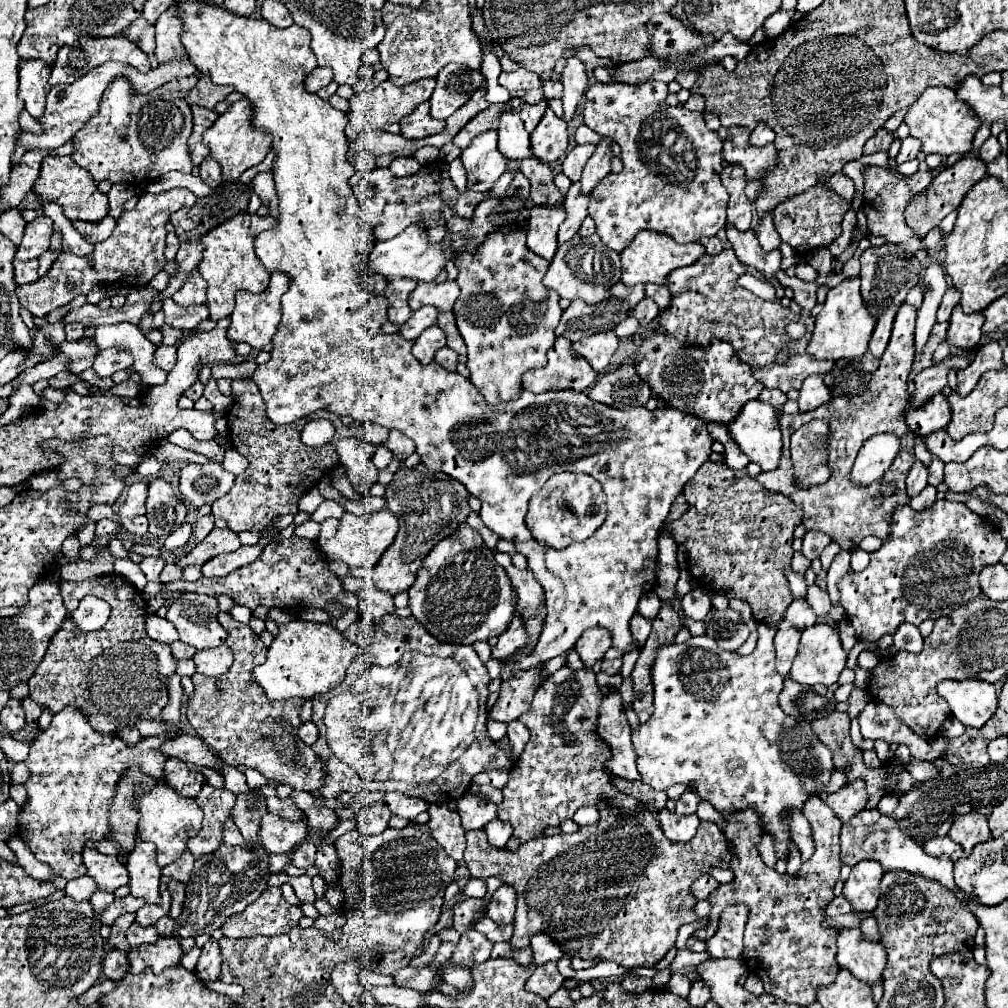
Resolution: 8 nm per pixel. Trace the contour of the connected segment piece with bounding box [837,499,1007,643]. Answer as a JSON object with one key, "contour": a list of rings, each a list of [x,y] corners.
{"contour":[[[939,499],[931,509],[927,511],[913,511],[909,505],[895,509],[893,521],[891,521],[893,537],[883,541],[883,547],[875,553],[871,553],[871,563],[861,573],[849,573],[839,579],[837,587],[841,591],[841,605],[855,627],[857,639],[875,643],[883,635],[895,635],[901,623],[913,623],[921,625],[925,619],[939,619],[961,605],[965,605],[969,599],[981,595],[979,587],[979,573],[985,565],[993,565],[1001,559],[1005,553],[1003,537],[999,535],[999,529],[985,517],[975,515],[971,509],[967,509],[963,503]]]}

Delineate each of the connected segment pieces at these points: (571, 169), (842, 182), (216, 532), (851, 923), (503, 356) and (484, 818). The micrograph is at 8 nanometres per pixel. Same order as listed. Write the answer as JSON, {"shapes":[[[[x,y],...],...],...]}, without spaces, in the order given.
{"shapes":[[[[575,145],[567,157],[565,157],[565,163],[563,163],[563,173],[575,183],[579,181],[581,177],[581,171],[583,171],[583,165],[587,163],[587,159],[593,155],[595,151],[595,145]]],[[[835,173],[835,177],[831,175],[827,181],[823,181],[825,185],[833,185],[833,189],[843,197],[843,199],[853,199],[853,181],[849,177],[845,177],[843,173]]],[[[213,529],[207,539],[203,539],[191,553],[187,553],[185,557],[177,559],[175,565],[179,569],[185,569],[189,565],[203,565],[205,561],[221,555],[221,553],[231,553],[235,549],[239,549],[241,543],[237,539],[237,535],[229,529]]],[[[851,911],[847,914],[835,916],[832,918],[826,918],[823,921],[824,927],[848,927],[848,928],[857,928],[860,926],[861,920],[858,914],[854,911]]],[[[515,231],[511,235],[491,233],[473,255],[463,253],[455,257],[455,265],[459,267],[457,285],[461,287],[461,293],[453,305],[453,315],[457,329],[467,345],[467,367],[471,371],[471,383],[483,393],[487,405],[495,407],[519,397],[521,375],[525,371],[543,367],[547,363],[545,353],[555,341],[555,327],[559,325],[563,313],[559,307],[561,297],[543,285],[549,261],[527,249],[523,231]]],[[[467,793],[457,801],[457,805],[459,805],[457,813],[461,817],[461,825],[467,831],[483,829],[489,821],[493,821],[497,817],[497,805],[481,795]]]]}

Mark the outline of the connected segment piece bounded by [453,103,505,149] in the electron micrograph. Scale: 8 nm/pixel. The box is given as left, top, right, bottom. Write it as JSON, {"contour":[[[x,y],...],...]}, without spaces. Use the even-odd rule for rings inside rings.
{"contour":[[[491,105],[489,109],[485,109],[485,111],[481,111],[481,113],[477,113],[457,135],[455,135],[455,139],[453,139],[453,143],[457,145],[457,147],[461,147],[461,149],[465,149],[465,147],[469,147],[469,143],[471,143],[471,139],[475,139],[477,135],[481,135],[481,133],[485,133],[485,131],[497,131],[499,129],[499,113],[503,113],[503,109],[505,109],[505,105]]]}

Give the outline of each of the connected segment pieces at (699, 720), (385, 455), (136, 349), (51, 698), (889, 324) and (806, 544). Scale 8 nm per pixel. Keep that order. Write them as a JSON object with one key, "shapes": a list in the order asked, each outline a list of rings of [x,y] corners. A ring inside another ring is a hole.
{"shapes":[[[[757,625],[759,631],[759,643],[757,649],[751,655],[739,655],[739,653],[729,653],[717,647],[713,637],[701,635],[701,637],[691,637],[687,643],[675,643],[675,645],[663,645],[659,649],[659,655],[653,663],[651,675],[653,675],[653,687],[655,687],[655,711],[651,715],[651,719],[643,725],[639,725],[637,731],[633,731],[633,745],[635,745],[635,753],[637,753],[637,769],[641,775],[641,781],[649,787],[653,787],[655,791],[665,791],[669,785],[673,783],[685,783],[691,791],[699,793],[701,801],[709,801],[719,813],[731,815],[735,811],[743,811],[743,809],[755,809],[757,815],[761,817],[761,827],[765,833],[769,833],[775,841],[775,855],[777,859],[789,859],[791,855],[791,835],[789,835],[789,825],[785,823],[785,815],[789,811],[801,811],[805,801],[811,799],[821,785],[829,785],[829,779],[835,771],[833,761],[831,761],[831,751],[827,749],[827,745],[823,745],[815,733],[811,733],[811,725],[795,725],[795,719],[785,715],[783,709],[779,707],[779,693],[783,691],[783,677],[777,673],[775,669],[775,645],[773,645],[773,637],[775,637],[775,625]]],[[[377,445],[377,451],[375,451],[375,467],[379,469],[379,471],[383,471],[383,469],[387,469],[389,467],[389,463],[391,463],[391,459],[393,459],[393,455],[391,455],[391,451],[387,449],[387,447],[383,447],[383,445]]],[[[133,323],[99,325],[95,331],[95,341],[99,349],[121,347],[129,349],[135,357],[135,371],[141,375],[143,385],[161,385],[165,381],[165,371],[153,365],[155,345],[139,331]]],[[[101,575],[101,577],[85,579],[85,581],[61,581],[61,595],[67,609],[67,617],[61,629],[51,639],[49,649],[41,665],[37,667],[35,675],[29,679],[29,697],[35,703],[39,703],[43,709],[49,709],[53,715],[69,705],[79,709],[91,721],[91,727],[99,733],[115,733],[121,725],[133,727],[141,719],[157,717],[163,711],[163,707],[169,703],[167,677],[175,673],[177,659],[171,655],[169,645],[147,637],[147,631],[145,631],[147,603],[139,593],[141,591],[137,591],[121,575]],[[85,595],[95,595],[111,605],[109,621],[99,631],[81,631],[71,619],[73,611],[79,607]]],[[[891,305],[879,319],[877,319],[877,327],[873,331],[873,337],[869,341],[869,351],[879,359],[889,343],[889,337],[891,337],[891,329],[893,329],[893,321],[895,321],[895,315],[899,311],[899,305]]],[[[807,531],[805,539],[803,539],[803,555],[813,561],[821,555],[821,551],[829,545],[829,537],[823,531]]]]}

